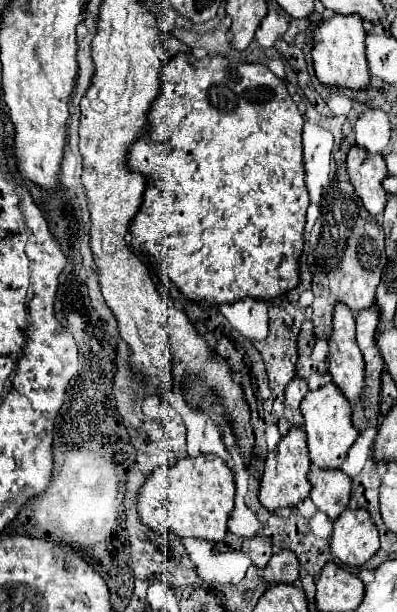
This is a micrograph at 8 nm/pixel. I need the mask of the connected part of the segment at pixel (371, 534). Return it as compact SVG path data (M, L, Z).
M345 510L331 536L331 554L349 568L363 566L379 550L379 534L367 510Z

